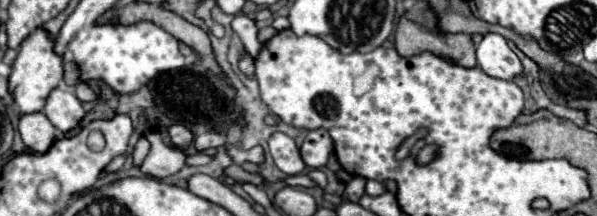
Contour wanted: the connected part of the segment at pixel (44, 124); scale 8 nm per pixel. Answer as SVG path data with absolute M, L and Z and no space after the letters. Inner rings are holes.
M40 112L40 114L26 114L20 116L20 126L18 126L24 144L38 154L44 154L56 140L58 132L52 126L52 122Z

